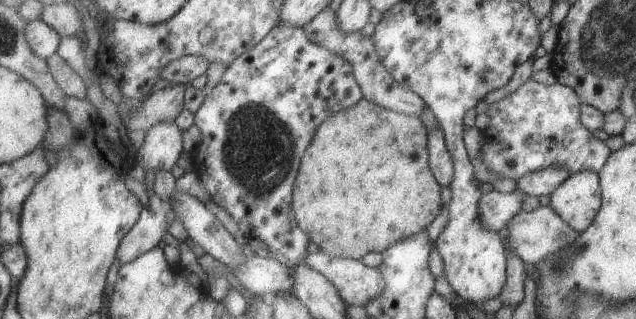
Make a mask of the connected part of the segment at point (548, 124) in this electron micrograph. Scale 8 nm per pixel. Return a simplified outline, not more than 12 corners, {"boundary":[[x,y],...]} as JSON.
{"boundary":[[527,79],[490,103],[481,159],[517,180],[601,173],[611,150],[571,87]]}

